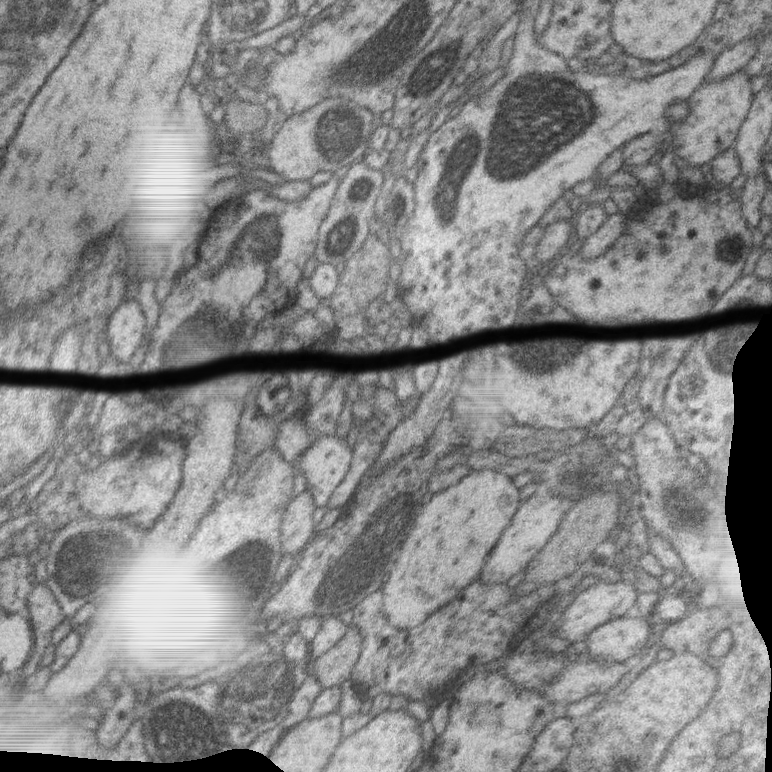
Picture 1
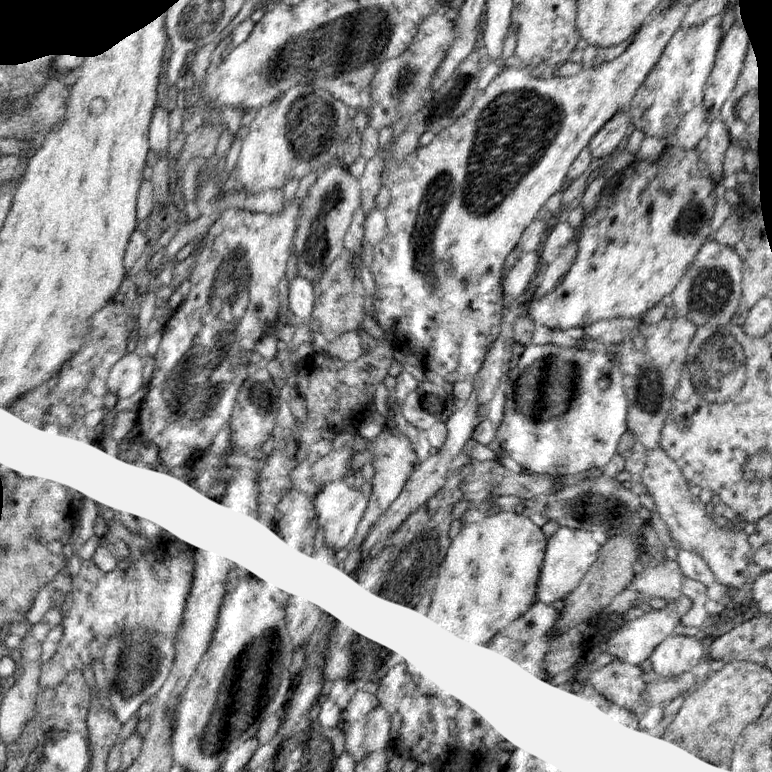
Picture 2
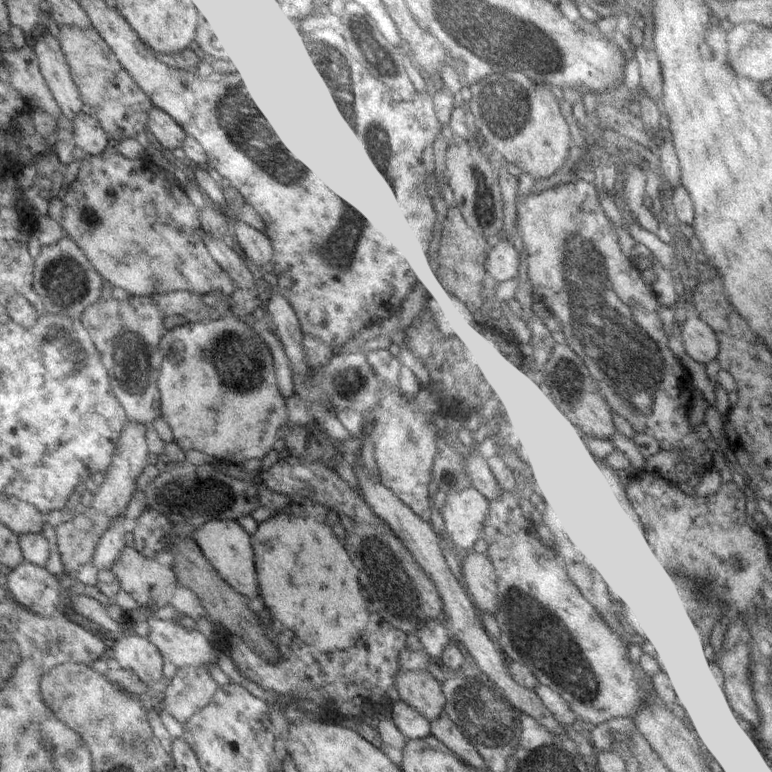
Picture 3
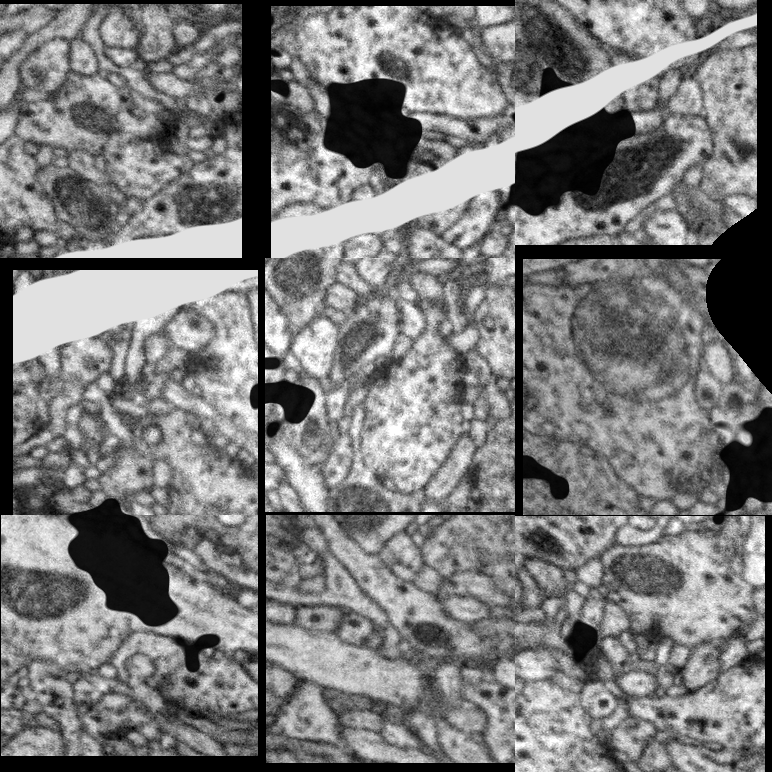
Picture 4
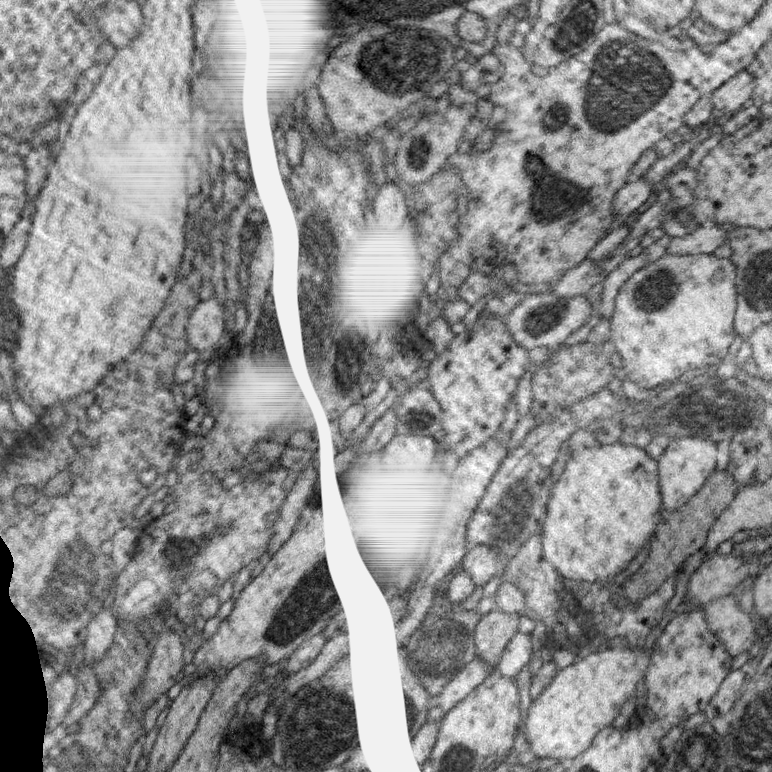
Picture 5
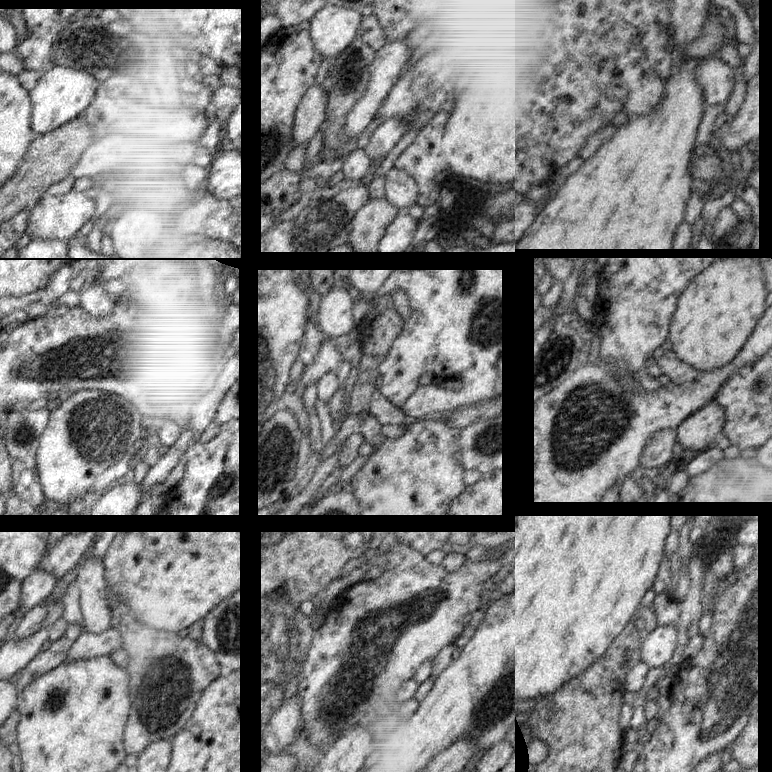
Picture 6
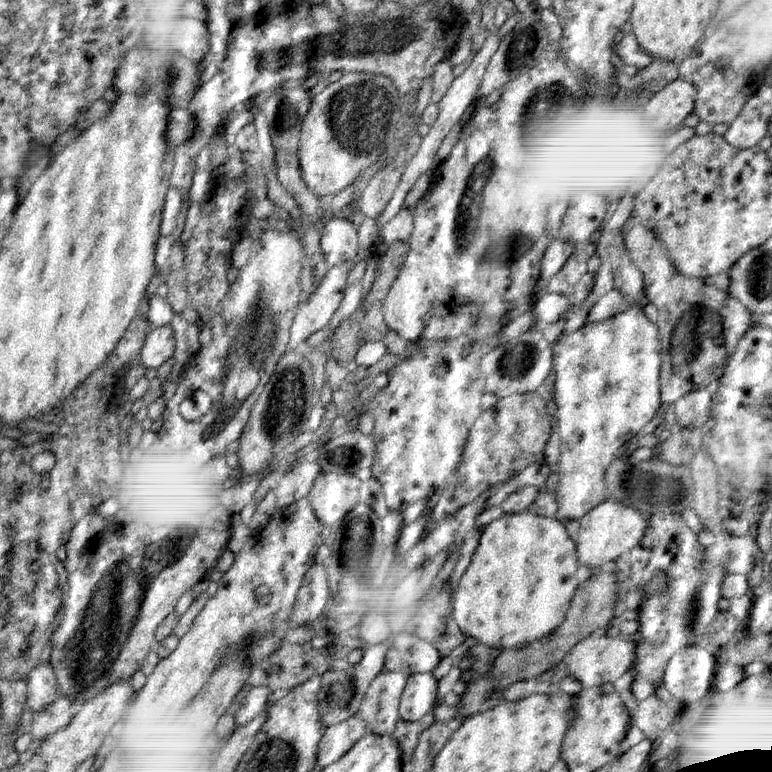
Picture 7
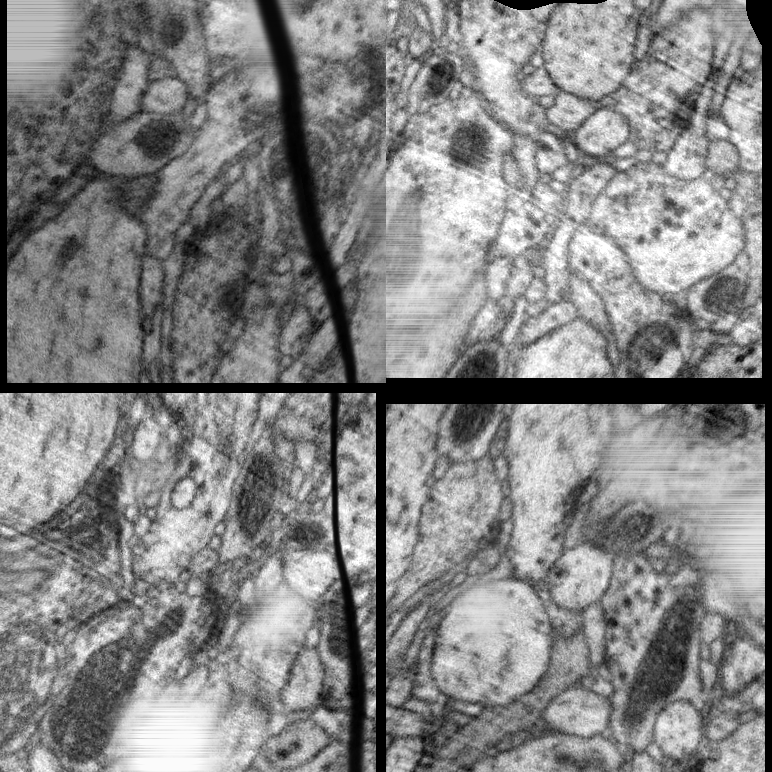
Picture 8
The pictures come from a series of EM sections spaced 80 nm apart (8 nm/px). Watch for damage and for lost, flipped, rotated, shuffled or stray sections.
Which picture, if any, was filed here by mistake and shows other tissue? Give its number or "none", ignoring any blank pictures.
4

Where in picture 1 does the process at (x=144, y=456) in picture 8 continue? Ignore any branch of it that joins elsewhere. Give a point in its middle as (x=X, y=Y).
(x=126, y=329)

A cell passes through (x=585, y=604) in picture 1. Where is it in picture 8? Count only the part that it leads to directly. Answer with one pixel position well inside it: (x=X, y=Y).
(x=580, y=712)

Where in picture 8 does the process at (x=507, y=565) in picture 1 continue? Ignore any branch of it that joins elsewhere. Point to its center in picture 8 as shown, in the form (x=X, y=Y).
(x=581, y=576)

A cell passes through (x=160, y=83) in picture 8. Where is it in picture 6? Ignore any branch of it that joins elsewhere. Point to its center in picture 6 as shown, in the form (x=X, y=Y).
(x=716, y=78)

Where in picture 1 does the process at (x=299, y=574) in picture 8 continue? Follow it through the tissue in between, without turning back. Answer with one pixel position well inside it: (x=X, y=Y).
(x=327, y=464)

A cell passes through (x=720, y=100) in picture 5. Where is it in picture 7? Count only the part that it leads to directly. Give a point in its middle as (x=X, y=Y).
(x=666, y=111)

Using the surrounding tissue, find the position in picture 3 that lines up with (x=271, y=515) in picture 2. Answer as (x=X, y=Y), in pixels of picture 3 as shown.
(x=525, y=514)

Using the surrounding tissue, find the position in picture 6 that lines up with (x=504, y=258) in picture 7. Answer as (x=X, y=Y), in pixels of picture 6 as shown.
(x=496, y=334)

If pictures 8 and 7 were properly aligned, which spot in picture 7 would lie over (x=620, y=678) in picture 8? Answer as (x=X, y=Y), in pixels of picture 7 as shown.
(x=637, y=630)

